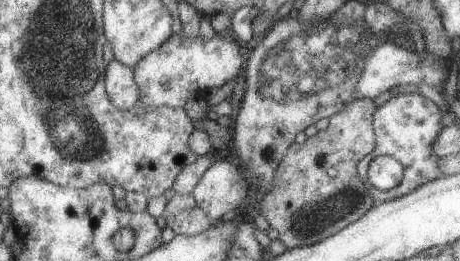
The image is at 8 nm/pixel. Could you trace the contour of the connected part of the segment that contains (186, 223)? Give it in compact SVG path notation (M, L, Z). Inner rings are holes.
M176 194L166 204L163 218L167 226L185 236L195 236L206 231L213 224L212 220L202 211L191 194Z

